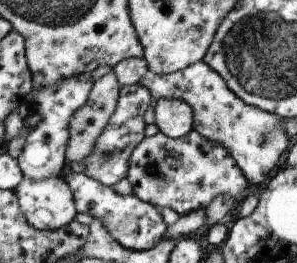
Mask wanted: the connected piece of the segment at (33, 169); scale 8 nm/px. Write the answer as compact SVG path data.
M84 73L51 87L36 87L27 101L34 112L42 116L31 134L25 140L19 155L19 163L26 177L41 181L50 177L60 177L67 166L67 148L69 143L69 126L72 117L88 102L95 81L90 73Z

